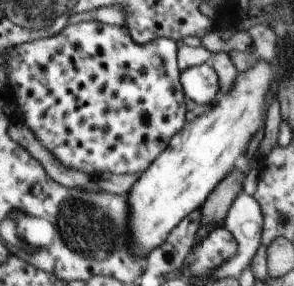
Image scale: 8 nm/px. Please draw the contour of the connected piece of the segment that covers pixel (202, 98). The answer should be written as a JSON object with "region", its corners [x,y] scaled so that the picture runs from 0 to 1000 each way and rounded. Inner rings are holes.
{"region":[[[714,220],[612,248],[612,287],[629,332],[656,346],[677,378],[724,360],[745,336],[745,280]]]}

